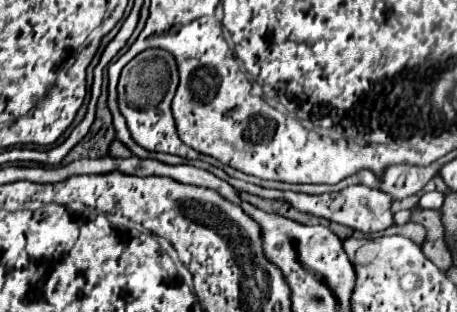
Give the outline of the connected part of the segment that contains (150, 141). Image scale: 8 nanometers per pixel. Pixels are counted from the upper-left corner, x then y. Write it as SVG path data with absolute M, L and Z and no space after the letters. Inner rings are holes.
M164 49L142 51L124 67L124 71L120 75L120 85L118 85L118 107L128 123L130 135L140 147L144 147L148 151L172 153L172 155L180 155L186 159L200 157L200 159L206 159L208 163L212 163L210 157L204 157L198 151L184 145L176 133L174 119L170 113L170 103L172 103L176 85L178 85L176 63L174 63L174 57Z

